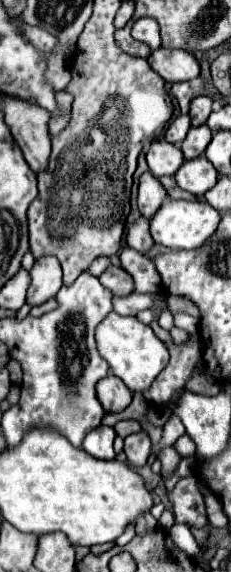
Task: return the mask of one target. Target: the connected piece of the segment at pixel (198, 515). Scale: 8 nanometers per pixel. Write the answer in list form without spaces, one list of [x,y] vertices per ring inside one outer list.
[[[188,476],[186,480],[178,482],[174,490],[168,492],[168,500],[172,504],[176,524],[186,524],[192,528],[208,526],[204,498],[198,492],[194,476]]]

